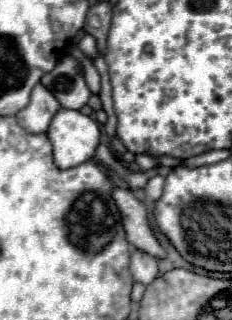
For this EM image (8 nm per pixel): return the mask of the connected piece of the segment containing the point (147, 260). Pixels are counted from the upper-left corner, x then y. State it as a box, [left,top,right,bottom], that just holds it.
[129,250,157,284]

